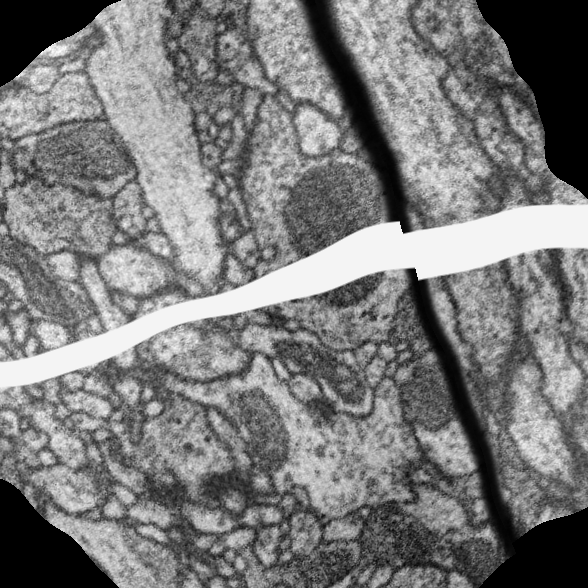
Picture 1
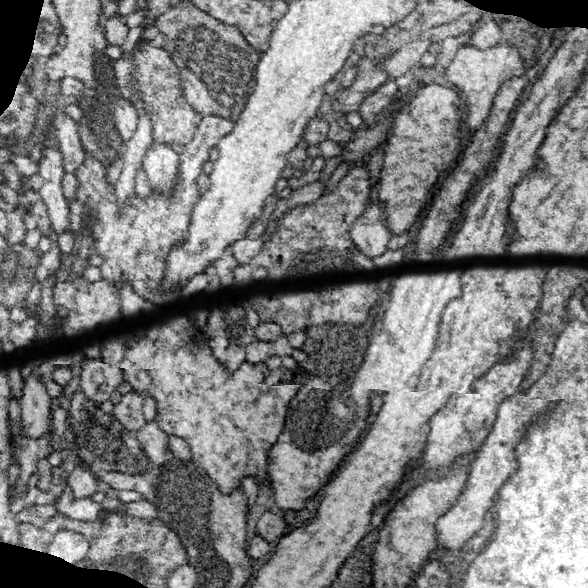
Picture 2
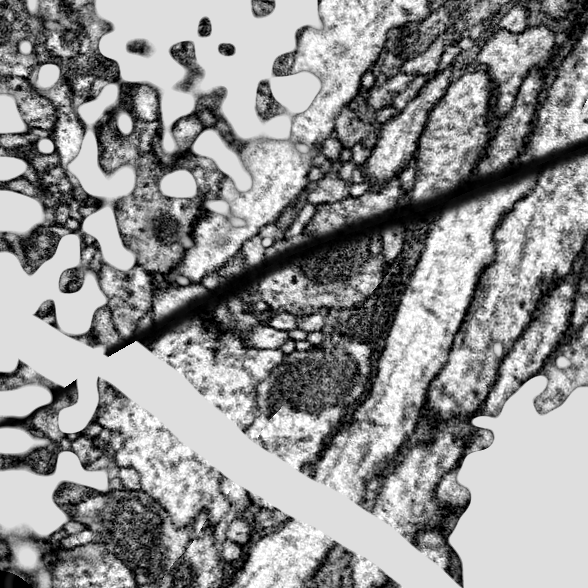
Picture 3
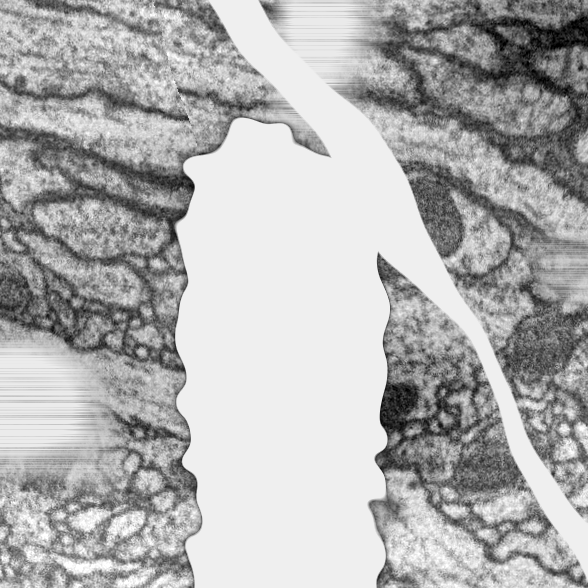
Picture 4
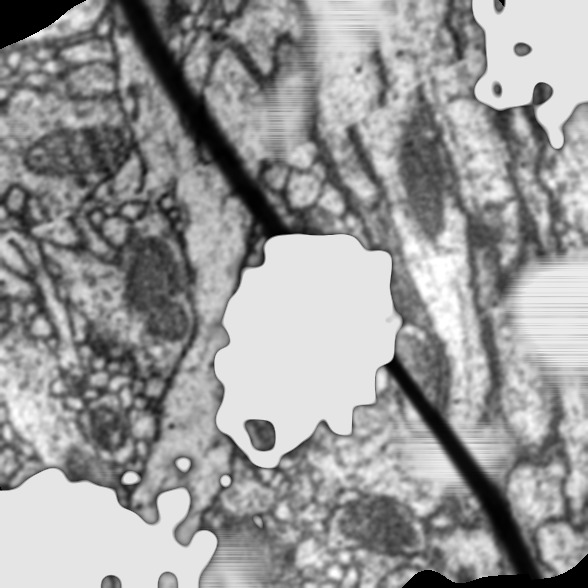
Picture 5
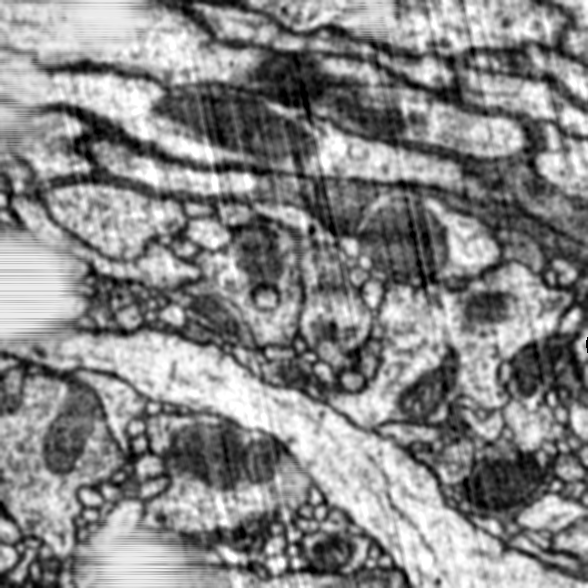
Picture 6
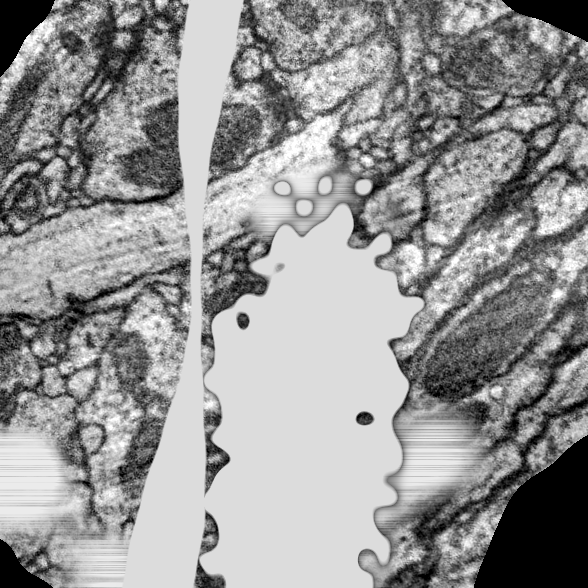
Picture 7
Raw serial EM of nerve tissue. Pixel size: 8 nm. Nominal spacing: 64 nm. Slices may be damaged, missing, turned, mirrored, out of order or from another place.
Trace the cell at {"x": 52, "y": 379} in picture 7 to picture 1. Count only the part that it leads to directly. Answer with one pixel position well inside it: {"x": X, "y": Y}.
{"x": 348, "y": 529}

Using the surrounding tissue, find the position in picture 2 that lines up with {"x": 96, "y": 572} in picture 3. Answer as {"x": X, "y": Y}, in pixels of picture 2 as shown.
{"x": 147, "y": 542}

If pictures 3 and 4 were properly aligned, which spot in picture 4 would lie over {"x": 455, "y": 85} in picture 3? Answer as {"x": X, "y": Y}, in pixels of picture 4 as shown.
{"x": 46, "y": 231}

